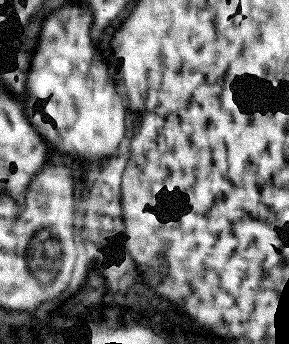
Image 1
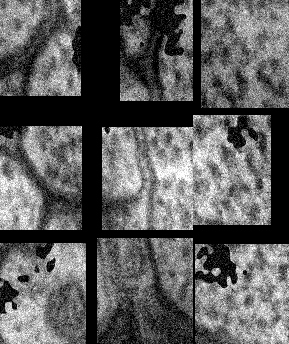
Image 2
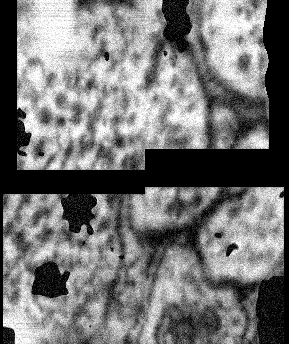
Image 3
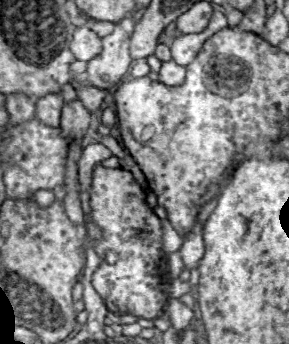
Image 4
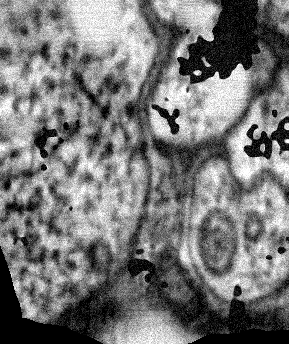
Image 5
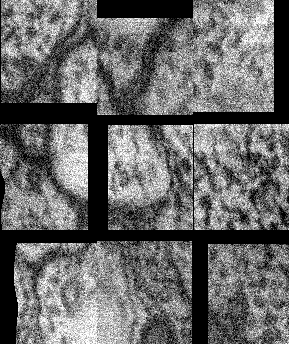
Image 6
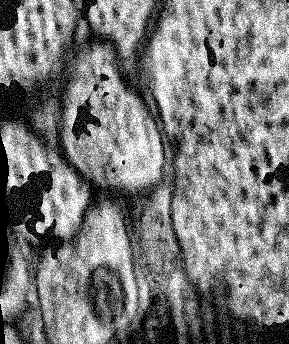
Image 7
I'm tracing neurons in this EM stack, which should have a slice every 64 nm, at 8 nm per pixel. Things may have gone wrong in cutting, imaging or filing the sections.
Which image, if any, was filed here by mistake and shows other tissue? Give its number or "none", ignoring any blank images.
4

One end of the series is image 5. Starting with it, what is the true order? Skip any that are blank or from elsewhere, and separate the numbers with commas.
5, 6, 1, 7, 3, 2

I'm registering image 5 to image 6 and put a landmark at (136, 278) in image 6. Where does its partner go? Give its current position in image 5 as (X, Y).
(184, 219)

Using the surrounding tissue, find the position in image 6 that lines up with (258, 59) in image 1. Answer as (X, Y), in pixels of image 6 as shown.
(267, 78)

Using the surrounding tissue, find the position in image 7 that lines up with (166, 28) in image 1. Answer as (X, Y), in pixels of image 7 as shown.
(187, 45)

